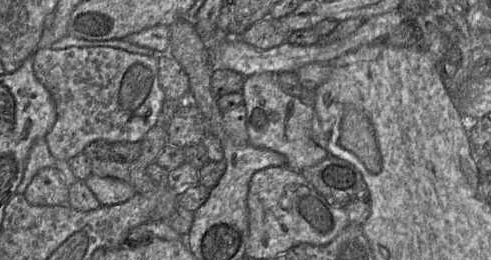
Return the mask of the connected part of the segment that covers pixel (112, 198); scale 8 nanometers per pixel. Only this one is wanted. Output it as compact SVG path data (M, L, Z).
M91 174L84 182L102 206L121 204L137 193L127 182L112 177Z

